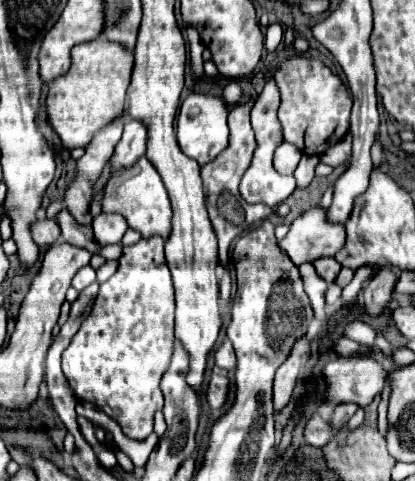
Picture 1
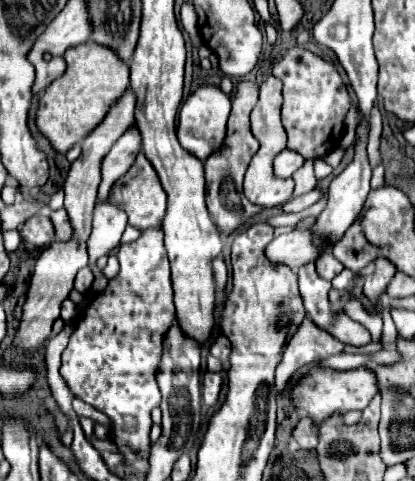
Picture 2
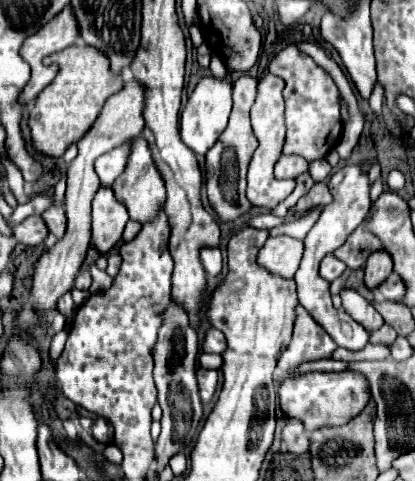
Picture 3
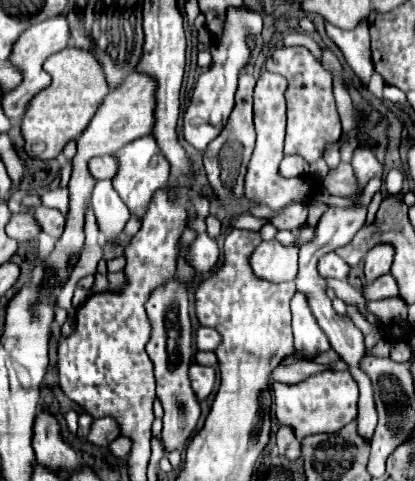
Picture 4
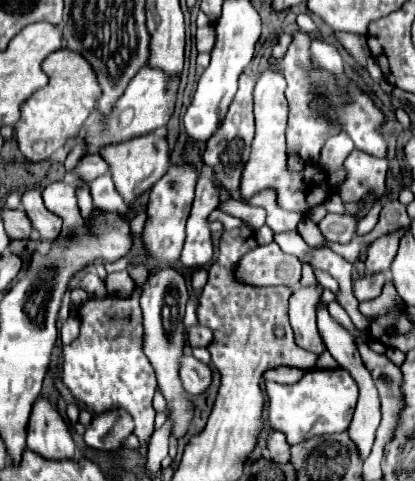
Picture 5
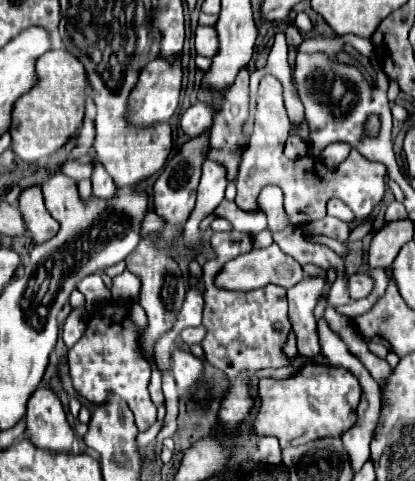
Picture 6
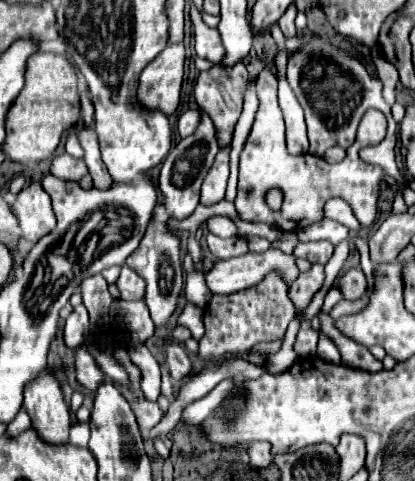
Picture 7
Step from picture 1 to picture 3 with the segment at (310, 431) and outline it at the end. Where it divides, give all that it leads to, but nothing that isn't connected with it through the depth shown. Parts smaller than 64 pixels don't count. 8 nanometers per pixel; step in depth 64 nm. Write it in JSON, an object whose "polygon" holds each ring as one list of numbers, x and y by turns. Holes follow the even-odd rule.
{"polygon":[[290,420,284,426,284,430,282,430,282,444,292,454,304,454,304,452,308,452,310,442,308,442,308,436,304,432,304,426,300,422,296,422,296,420]]}

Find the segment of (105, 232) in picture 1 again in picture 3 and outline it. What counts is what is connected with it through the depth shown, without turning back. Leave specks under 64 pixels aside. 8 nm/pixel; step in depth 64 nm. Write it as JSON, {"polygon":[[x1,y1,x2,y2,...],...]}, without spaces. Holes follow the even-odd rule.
{"polygon":[[100,186,92,202,92,244,106,254,122,238,128,212,120,204,110,186],[95,264,90,266,89,272,92,276,92,284,89,288,91,294,106,291,112,285,113,278,105,271,100,270]]}

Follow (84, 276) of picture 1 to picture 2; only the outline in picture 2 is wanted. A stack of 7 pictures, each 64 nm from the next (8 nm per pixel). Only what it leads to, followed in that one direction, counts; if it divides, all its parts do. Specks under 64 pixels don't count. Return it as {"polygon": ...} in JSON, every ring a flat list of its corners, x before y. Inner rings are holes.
{"polygon":[[82,268,82,270,78,272,78,276,76,276,76,282,74,282,74,288,76,288,78,292,88,292,88,288,90,288,92,280,94,280,94,276,92,276,90,268]]}

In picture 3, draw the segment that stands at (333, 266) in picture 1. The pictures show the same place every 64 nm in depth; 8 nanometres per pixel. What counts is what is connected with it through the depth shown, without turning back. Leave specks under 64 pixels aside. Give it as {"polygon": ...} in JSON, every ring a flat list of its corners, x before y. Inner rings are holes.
{"polygon":[[328,254,328,256,320,262,320,276,322,276,324,280,336,280,336,278,340,278,340,276,344,274,344,270,346,270,346,264,340,262,334,254]]}

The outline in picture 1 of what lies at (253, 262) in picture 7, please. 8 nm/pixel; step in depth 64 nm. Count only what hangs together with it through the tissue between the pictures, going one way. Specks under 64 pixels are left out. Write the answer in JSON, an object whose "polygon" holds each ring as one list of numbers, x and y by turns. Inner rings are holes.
{"polygon":[[312,208,292,222,292,230,278,242,278,248,300,266,322,256,334,256,334,252,344,244,344,238,344,226,326,222,326,210]]}

